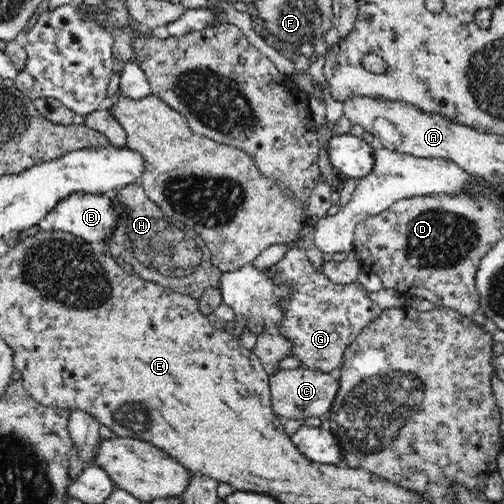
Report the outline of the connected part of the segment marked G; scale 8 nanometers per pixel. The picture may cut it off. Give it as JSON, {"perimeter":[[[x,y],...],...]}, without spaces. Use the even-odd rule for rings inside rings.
{"perimeter":[[[300,244],[290,247],[284,256],[268,270],[264,270],[265,276],[275,284],[275,286],[286,287],[288,296],[282,296],[278,300],[278,307],[282,311],[282,320],[276,324],[278,335],[288,339],[292,343],[290,357],[296,357],[300,367],[310,370],[320,370],[326,373],[337,373],[343,363],[345,348],[358,338],[365,326],[368,326],[383,311],[368,296],[368,291],[355,281],[351,284],[336,283],[323,271],[316,269],[310,262],[305,247]]]}

